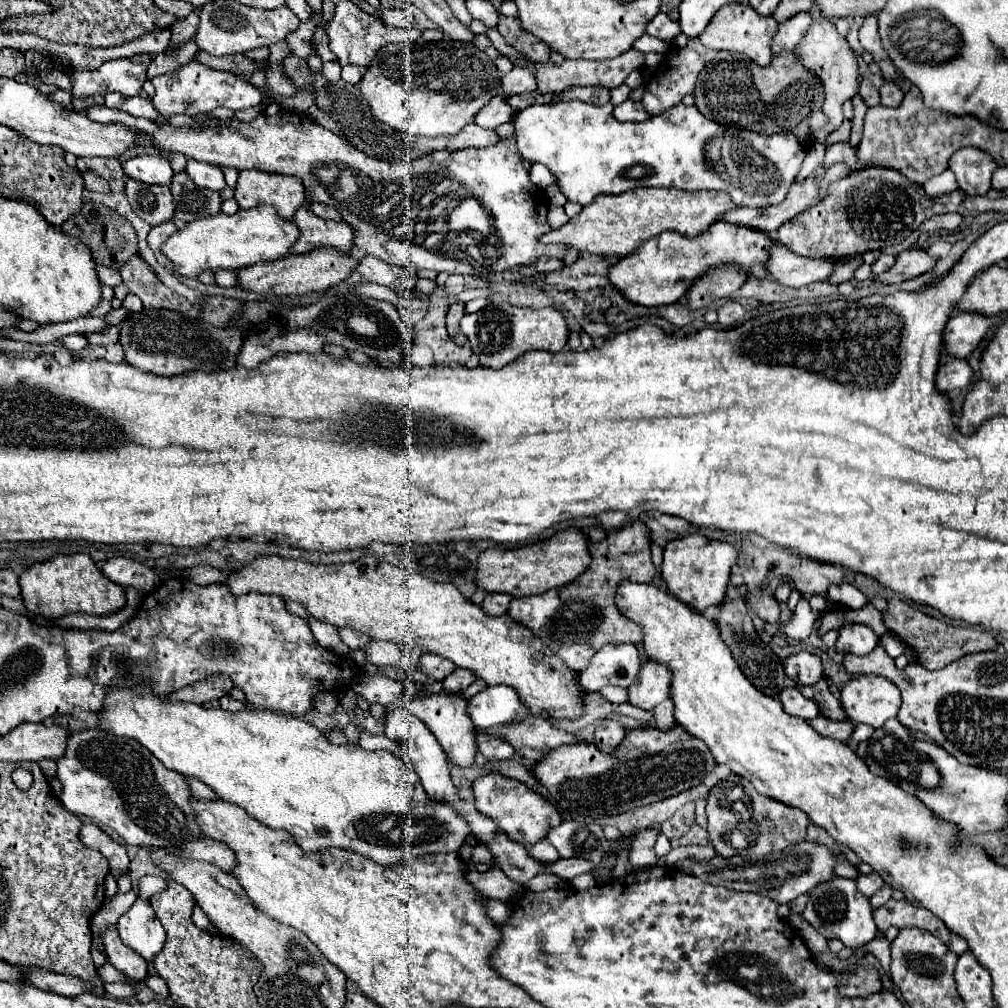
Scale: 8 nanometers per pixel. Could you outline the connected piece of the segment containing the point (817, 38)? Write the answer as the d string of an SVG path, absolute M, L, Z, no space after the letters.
M818 19L808 29L804 39L796 45L794 53L798 55L800 63L822 81L822 87L824 87L822 113L828 117L828 123L814 133L816 141L822 141L828 133L832 133L834 129L838 129L842 125L842 103L846 99L852 99L858 93L858 63L856 63L856 55L850 49L848 41L836 31L834 23L830 23L826 19Z

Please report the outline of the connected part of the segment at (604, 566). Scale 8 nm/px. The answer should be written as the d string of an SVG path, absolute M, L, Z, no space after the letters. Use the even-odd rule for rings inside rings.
M632 523L618 531L608 531L606 539L590 543L592 563L590 567L576 577L576 581L550 589L534 597L518 597L510 603L508 615L514 621L526 625L536 637L540 637L552 651L568 663L572 671L582 671L588 665L592 653L608 643L640 643L640 629L618 613L612 593L616 585L624 579L636 583L650 583L656 569L650 559L650 531L644 523Z

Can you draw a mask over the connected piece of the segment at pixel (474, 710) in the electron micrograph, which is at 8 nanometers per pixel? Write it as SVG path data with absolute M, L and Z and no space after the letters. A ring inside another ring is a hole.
M506 685L486 687L478 695L470 697L466 713L478 729L522 721L524 717L528 717L528 709L524 709L520 699L516 697L516 691Z

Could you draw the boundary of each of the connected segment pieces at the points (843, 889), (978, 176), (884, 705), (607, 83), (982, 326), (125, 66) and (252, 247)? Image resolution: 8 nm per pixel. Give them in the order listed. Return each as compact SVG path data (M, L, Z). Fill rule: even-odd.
M832 877L826 883L820 883L818 887L814 887L804 915L806 915L806 921L810 921L816 927L816 931L820 931L826 939L836 937L850 949L862 947L878 935L870 901L866 895L862 895L856 889L854 879Z
M962 147L950 157L950 169L956 175L960 189L968 195L988 193L990 177L996 167L992 157L976 147Z
M858 675L842 687L840 703L852 723L880 727L886 719L896 717L900 709L900 691L882 677Z
M630 49L614 59L606 59L606 61L584 61L584 59L578 59L578 61L564 61L562 65L536 65L534 63L534 75L538 79L538 91L540 93L562 93L566 87L572 87L572 85L580 85L580 87L592 87L592 85L600 85L600 87L606 87L606 89L614 89L618 85L622 85L622 81L626 79L626 75L634 69L638 69L638 65L644 65L644 55L636 49Z
M954 313L942 333L944 351L952 357L966 359L982 341L990 321L978 313Z
M134 55L128 59L106 61L94 71L76 69L70 73L72 95L86 99L92 95L106 95L118 91L126 97L140 93L142 83L146 81L146 71L152 61L152 55Z
M258 205L254 209L236 211L234 215L216 213L212 217L202 217L186 223L186 227L178 229L170 235L162 245L162 255L174 265L174 271L196 279L202 271L218 271L218 269L244 269L248 265L260 261L274 261L288 255L292 241L298 237L296 225L278 217L276 209L270 205Z

